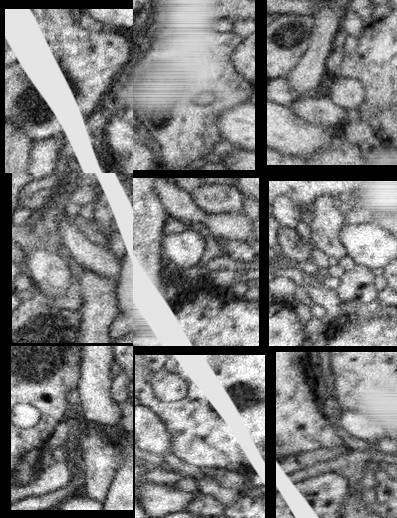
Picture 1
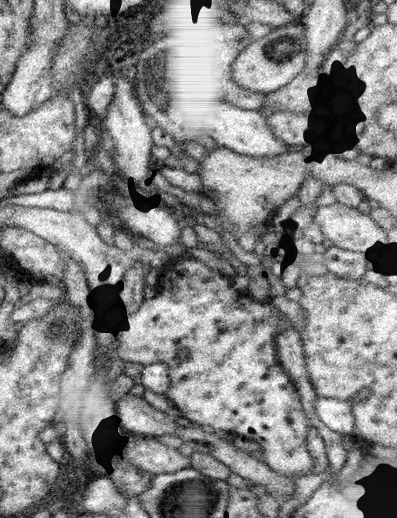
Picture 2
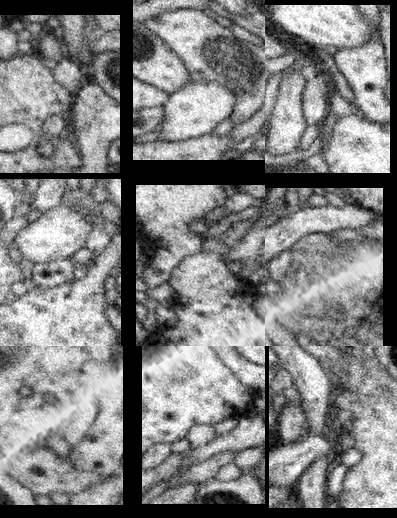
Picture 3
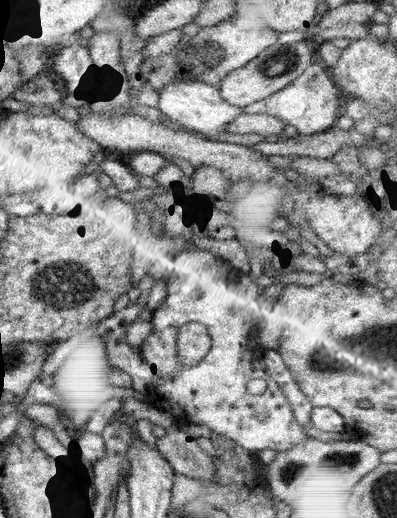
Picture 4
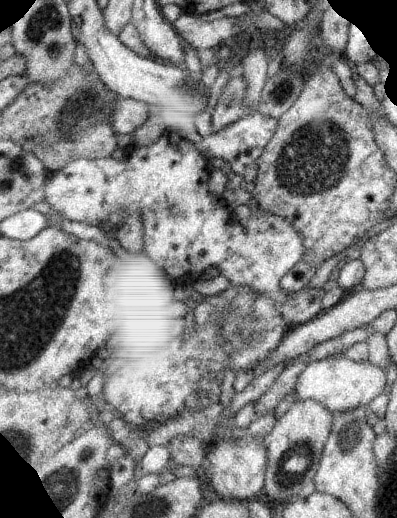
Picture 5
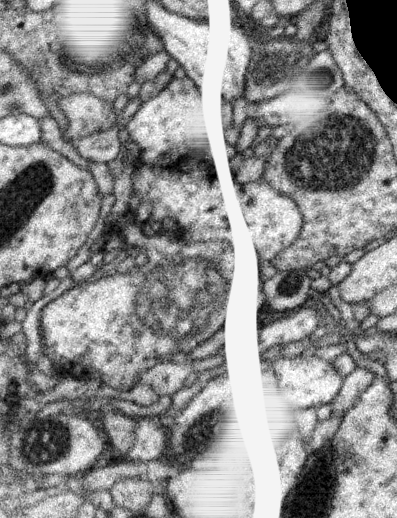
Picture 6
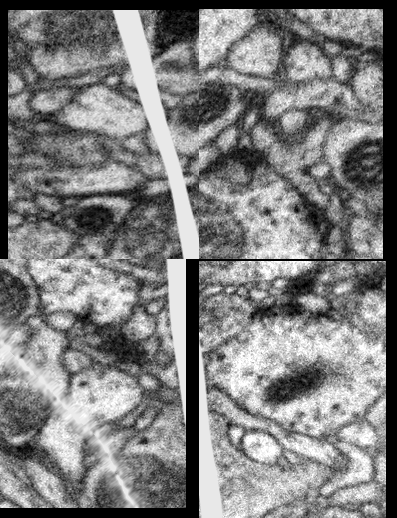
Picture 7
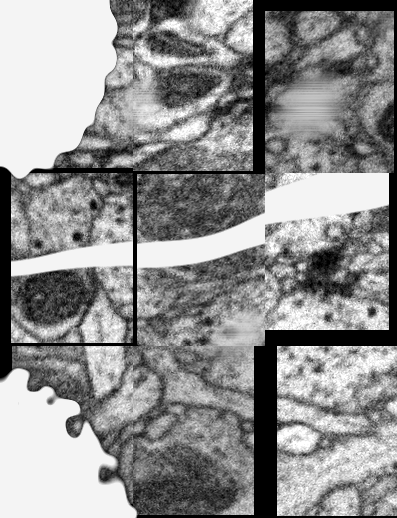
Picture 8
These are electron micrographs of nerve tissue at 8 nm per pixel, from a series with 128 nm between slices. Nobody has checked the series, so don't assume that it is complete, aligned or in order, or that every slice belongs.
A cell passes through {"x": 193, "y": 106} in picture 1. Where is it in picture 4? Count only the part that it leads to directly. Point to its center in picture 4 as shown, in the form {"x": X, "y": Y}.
{"x": 233, "y": 45}

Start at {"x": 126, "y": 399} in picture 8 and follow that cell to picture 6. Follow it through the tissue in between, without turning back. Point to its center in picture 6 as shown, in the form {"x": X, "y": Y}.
{"x": 170, "y": 124}

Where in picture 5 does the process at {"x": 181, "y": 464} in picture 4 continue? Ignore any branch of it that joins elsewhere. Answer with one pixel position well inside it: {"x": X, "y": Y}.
{"x": 129, "y": 115}

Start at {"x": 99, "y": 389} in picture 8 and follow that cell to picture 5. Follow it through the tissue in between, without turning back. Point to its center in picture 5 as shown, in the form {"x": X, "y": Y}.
{"x": 123, "y": 73}

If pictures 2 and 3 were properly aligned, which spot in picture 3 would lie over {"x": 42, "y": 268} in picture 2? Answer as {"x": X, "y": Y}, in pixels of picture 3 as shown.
{"x": 345, "y": 302}

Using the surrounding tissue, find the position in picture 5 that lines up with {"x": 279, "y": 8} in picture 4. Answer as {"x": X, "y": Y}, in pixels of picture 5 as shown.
{"x": 328, "y": 515}

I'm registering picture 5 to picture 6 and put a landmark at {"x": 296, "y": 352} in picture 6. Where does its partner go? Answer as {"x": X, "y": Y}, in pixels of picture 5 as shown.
{"x": 340, "y": 359}

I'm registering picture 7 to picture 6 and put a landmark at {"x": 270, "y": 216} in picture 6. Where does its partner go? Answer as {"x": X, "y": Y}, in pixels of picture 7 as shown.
{"x": 60, "y": 267}

